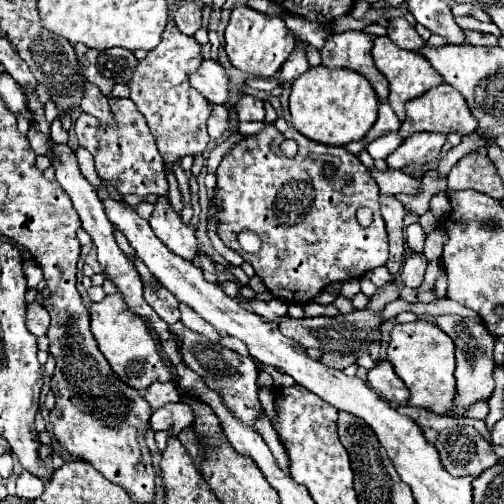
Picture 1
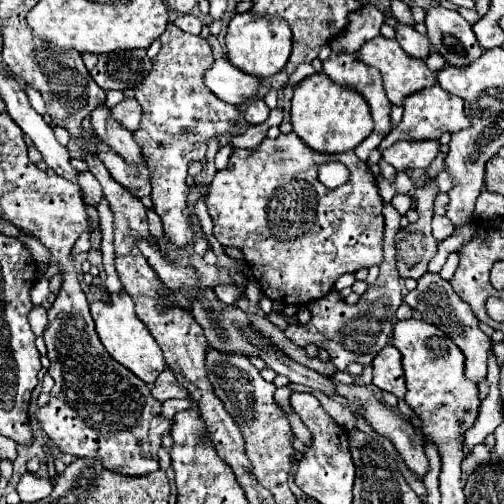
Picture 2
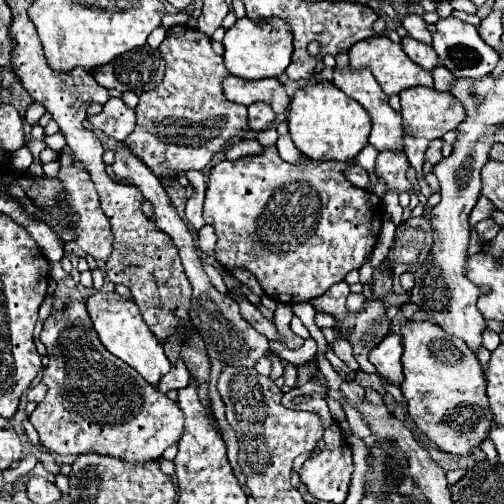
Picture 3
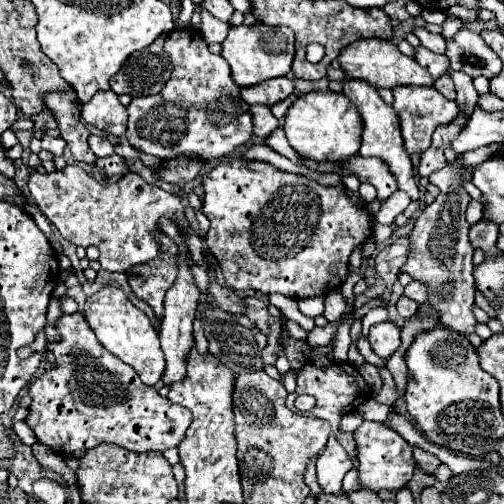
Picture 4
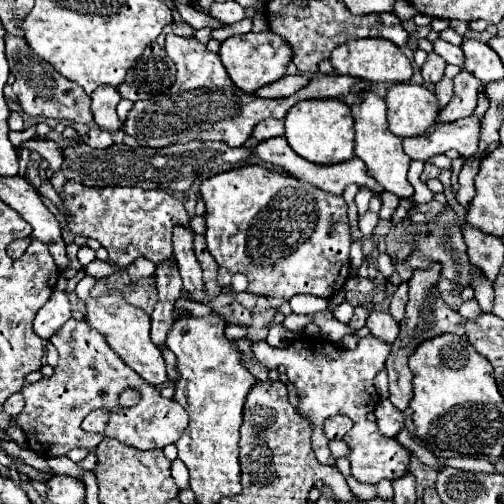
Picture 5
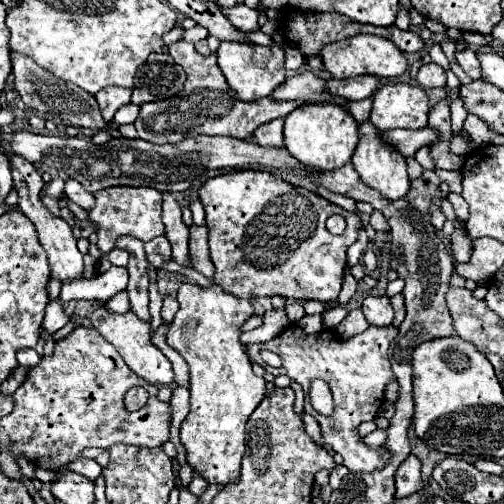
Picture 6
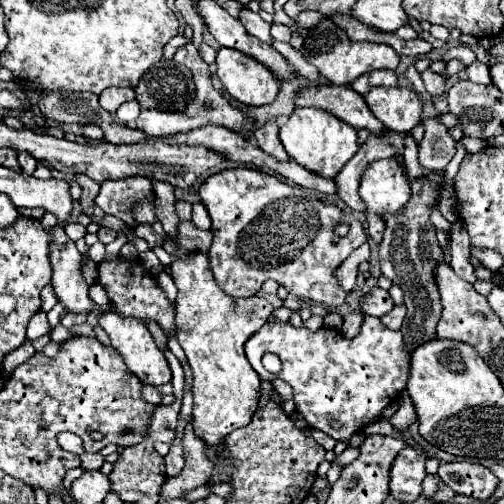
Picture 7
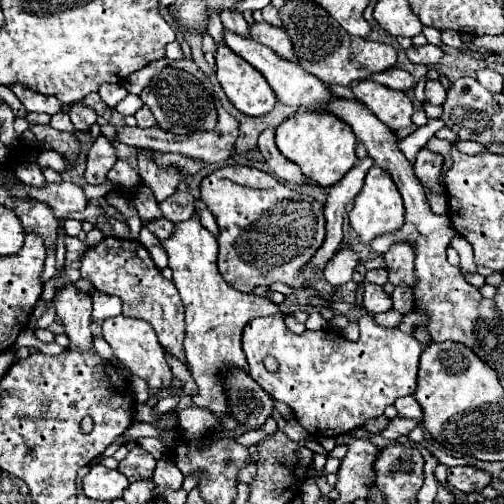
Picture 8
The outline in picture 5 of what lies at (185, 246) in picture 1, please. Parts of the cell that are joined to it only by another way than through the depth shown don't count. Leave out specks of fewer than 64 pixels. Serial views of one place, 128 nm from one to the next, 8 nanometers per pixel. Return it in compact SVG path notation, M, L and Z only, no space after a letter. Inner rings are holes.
M174 34L168 36L166 54L176 64L176 82L166 90L164 96L152 96L148 100L134 102L124 122L124 132L136 138L140 146L164 148L170 144L184 144L190 140L220 140L232 148L242 146L250 138L254 126L260 120L266 118L284 120L286 112L302 100L340 98L342 94L348 94L350 86L356 82L356 78L352 76L336 76L336 74L318 76L310 80L308 86L304 86L294 96L266 100L240 92L240 88L232 84L220 56L212 54L194 36L190 38L182 38Z

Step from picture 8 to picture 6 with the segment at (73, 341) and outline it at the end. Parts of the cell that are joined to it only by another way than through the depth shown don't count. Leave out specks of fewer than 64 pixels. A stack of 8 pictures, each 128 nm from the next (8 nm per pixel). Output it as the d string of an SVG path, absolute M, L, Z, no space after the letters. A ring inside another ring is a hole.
M12 156L12 176L14 176L14 188L18 192L18 208L34 224L34 228L38 232L38 240L40 240L40 244L44 246L44 250L48 254L50 268L52 268L52 276L58 278L58 280L80 278L82 276L82 270L84 270L84 262L82 262L80 250L76 248L76 240L72 236L72 228L62 218L54 216L40 202L40 190L44 186L44 180L36 172L36 168L32 168L32 162L24 160L22 156Z

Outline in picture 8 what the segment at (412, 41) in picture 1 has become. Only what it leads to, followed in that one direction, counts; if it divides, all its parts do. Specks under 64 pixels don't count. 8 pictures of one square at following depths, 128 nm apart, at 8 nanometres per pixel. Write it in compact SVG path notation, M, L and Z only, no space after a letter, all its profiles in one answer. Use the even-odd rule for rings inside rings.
M428 80L428 82L426 82L426 100L428 100L430 104L436 104L436 106L444 104L444 100L446 100L446 90L444 90L444 86L442 86L438 80Z

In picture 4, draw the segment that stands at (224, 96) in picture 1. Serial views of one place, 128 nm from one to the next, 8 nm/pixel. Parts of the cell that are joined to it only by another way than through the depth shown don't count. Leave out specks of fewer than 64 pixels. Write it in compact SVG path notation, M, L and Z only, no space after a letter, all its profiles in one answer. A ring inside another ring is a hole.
M272 78L264 84L254 84L252 88L240 88L240 98L246 104L278 104L288 98L288 94L294 92L294 84L290 78Z

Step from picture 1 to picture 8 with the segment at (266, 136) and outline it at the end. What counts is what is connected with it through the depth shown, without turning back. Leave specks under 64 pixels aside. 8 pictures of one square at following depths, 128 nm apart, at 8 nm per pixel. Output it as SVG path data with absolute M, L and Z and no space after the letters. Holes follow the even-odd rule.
M238 164L214 170L210 176L206 176L202 180L200 192L202 192L202 196L200 196L202 202L214 214L216 224L220 228L218 270L232 288L252 294L252 290L260 284L270 286L274 282L284 282L296 290L312 288L324 298L334 296L336 288L332 284L328 284L322 274L316 274L312 278L306 278L302 274L302 268L312 260L312 256L318 252L318 248L322 246L324 236L326 236L324 206L320 202L316 202L312 196L306 196L298 190L288 188L284 182L280 182L272 174L266 174L266 172L250 168L250 166L238 166Z

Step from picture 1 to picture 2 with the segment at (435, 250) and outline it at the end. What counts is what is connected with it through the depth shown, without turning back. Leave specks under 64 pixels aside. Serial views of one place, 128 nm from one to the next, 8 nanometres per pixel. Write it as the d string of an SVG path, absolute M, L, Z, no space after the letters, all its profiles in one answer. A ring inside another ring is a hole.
M434 216L434 220L432 220L432 236L434 236L434 240L442 242L452 234L454 234L454 224L450 224L448 218Z

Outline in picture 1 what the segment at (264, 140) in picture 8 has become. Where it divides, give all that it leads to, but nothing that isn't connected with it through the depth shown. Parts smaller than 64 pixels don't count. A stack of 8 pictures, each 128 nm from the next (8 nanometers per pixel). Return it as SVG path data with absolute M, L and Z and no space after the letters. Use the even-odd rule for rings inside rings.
M242 96L236 104L238 110L238 120L242 122L262 122L264 120L264 102L254 98L254 96Z

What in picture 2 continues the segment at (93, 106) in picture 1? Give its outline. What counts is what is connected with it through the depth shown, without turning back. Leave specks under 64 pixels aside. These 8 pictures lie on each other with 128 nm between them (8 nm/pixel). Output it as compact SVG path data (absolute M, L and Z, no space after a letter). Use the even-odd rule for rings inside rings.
M102 102L98 104L92 114L92 128L94 128L94 134L102 138L102 142L106 142L114 152L118 152L120 156L124 156L130 164L136 164L136 162L142 162L142 156L140 156L140 148L138 144L134 142L134 136L130 130L126 130L118 120L112 118L110 114L110 108Z

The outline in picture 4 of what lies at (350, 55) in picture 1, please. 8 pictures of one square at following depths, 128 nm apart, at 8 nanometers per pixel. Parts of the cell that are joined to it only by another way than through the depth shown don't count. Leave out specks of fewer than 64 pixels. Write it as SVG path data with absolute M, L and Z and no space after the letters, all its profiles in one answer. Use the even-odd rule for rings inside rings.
M350 80L344 84L344 94L350 98L350 102L358 108L360 116L362 116L362 122L364 122L364 132L362 132L362 146L360 146L360 156L376 156L380 160L384 160L392 174L396 176L398 180L398 190L404 190L412 200L418 200L420 196L420 190L418 190L418 184L416 184L416 176L414 176L414 170L412 170L412 162L410 162L410 156L404 148L404 140L402 140L402 134L400 134L400 118L396 116L396 110L392 106L388 106L378 90L374 86L370 86L368 82L364 80Z

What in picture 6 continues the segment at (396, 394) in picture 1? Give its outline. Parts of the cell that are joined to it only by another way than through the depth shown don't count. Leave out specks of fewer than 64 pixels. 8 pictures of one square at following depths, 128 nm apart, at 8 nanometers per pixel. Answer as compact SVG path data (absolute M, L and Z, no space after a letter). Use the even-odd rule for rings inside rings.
M368 296L362 304L362 312L368 320L370 326L390 326L392 320L394 320L394 310L388 302L386 296L382 298L374 298L374 296Z

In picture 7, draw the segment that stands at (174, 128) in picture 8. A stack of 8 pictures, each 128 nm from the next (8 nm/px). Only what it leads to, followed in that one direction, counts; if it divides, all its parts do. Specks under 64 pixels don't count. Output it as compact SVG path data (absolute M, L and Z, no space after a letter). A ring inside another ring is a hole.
M160 60L160 64L144 72L134 92L140 108L176 110L186 108L194 94L194 80L186 66L174 60Z

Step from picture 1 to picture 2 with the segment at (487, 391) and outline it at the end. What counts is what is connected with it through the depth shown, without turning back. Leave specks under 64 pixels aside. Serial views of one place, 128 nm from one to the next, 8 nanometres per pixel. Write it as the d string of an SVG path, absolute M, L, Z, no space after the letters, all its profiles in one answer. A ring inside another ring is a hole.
M426 272L418 280L416 290L412 290L412 292L408 292L408 296L404 296L404 302L412 310L418 310L428 322L436 324L446 336L450 336L454 340L454 344L464 352L464 376L468 376L468 380L472 380L474 384L480 384L488 372L486 364L488 364L488 354L492 350L492 342L478 328L478 318L472 314L470 306L466 302L462 302L460 296L452 290L450 282L442 280L438 274Z

